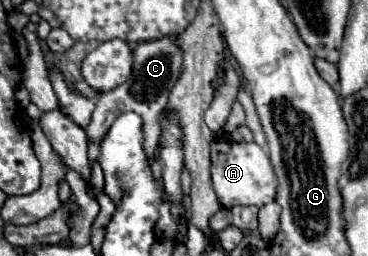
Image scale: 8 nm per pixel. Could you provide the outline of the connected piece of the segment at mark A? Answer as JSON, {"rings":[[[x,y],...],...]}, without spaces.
{"rings":[[[215,138],[213,148],[211,148],[211,178],[213,186],[217,192],[219,202],[225,208],[233,208],[237,204],[247,206],[263,206],[275,200],[277,196],[277,174],[273,170],[273,164],[269,160],[269,154],[257,146],[255,142],[251,144],[237,144],[225,138]]]}

